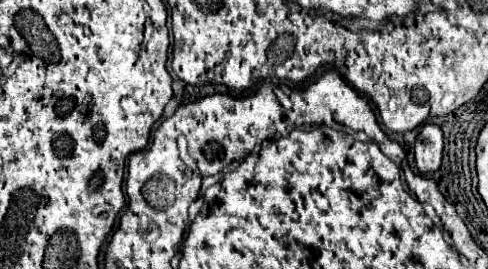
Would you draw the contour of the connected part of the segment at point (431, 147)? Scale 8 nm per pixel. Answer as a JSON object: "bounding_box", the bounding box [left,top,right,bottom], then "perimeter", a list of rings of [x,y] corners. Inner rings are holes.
{"bounding_box":[414,124,444,174],"perimeter":[[[424,124],[414,144],[414,158],[418,170],[422,174],[436,172],[442,162],[442,150],[444,150],[444,140],[440,126]]]}

